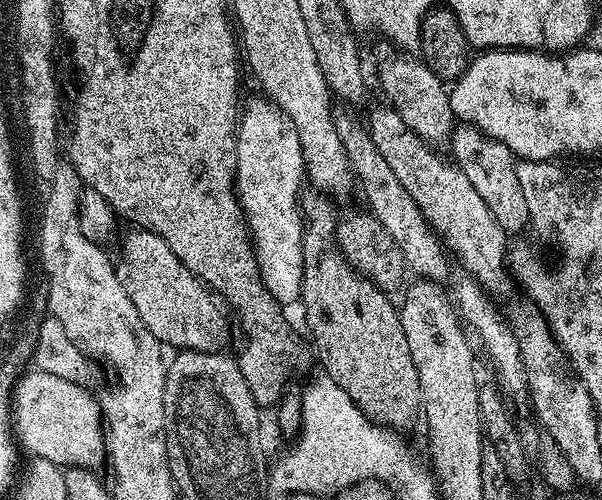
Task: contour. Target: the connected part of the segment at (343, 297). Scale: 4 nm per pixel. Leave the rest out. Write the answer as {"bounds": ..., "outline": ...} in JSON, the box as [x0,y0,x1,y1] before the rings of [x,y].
{"bounds":[300,190,422,429],"outline":[[[306,190],[301,193],[300,207],[302,218],[305,221],[302,230],[302,294],[300,305],[306,311],[306,328],[310,331],[310,336],[314,339],[314,348],[318,351],[318,360],[322,363],[321,371],[325,375],[331,376],[354,402],[360,406],[360,410],[371,420],[391,429],[406,428],[414,420],[414,415],[419,415],[422,406],[422,395],[420,394],[420,374],[416,374],[416,362],[412,362],[412,350],[408,350],[408,338],[404,338],[404,326],[400,326],[398,308],[389,300],[391,298],[385,291],[382,291],[373,283],[371,279],[363,276],[349,259],[346,258],[335,243],[336,213],[332,205],[331,197],[317,190]]]}

